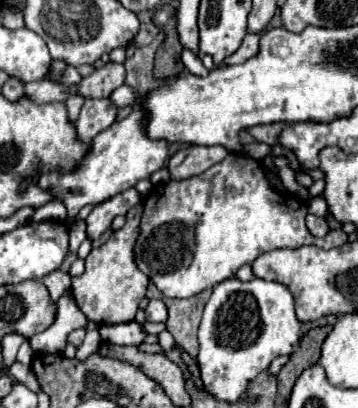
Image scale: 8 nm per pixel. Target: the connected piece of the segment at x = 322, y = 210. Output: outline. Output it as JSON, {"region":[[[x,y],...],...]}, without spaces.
{"region":[[[316,196],[314,200],[308,202],[308,210],[314,216],[326,216],[328,214],[328,204],[326,204],[326,200],[322,196]]]}

